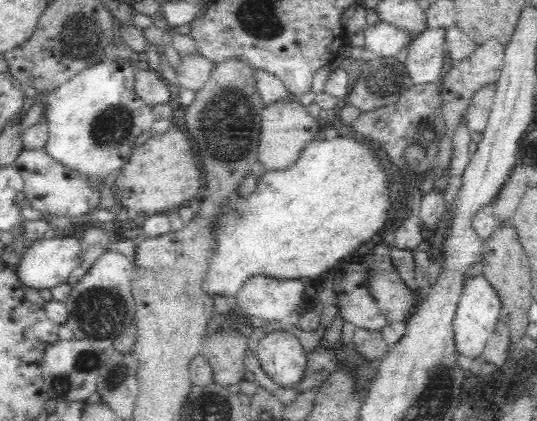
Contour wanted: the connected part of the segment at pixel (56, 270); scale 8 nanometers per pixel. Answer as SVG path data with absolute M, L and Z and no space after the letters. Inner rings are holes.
M79 235L56 236L51 239L42 239L26 246L26 250L21 255L21 261L17 264L17 275L23 286L42 290L42 288L54 288L58 284L66 283L72 270L78 267L78 254L80 245Z

